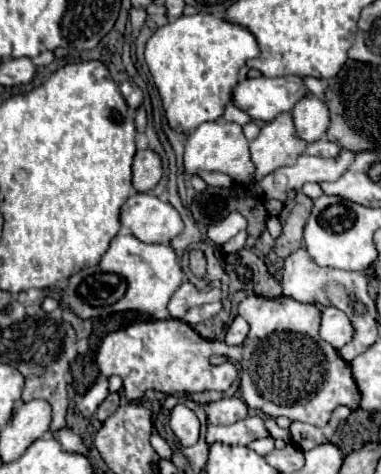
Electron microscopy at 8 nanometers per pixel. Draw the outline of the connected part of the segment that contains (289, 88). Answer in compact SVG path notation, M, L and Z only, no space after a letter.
M254 77L236 85L232 91L234 105L244 109L254 121L274 121L282 113L290 113L296 101L312 95L306 89L304 77Z

